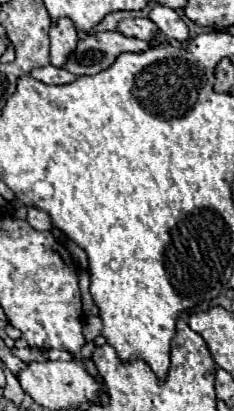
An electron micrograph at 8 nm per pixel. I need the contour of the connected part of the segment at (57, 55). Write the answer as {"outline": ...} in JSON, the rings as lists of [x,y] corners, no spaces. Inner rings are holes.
{"outline":[[[66,17],[50,27],[50,63],[54,67],[64,67],[68,55],[76,49],[78,33]]]}

